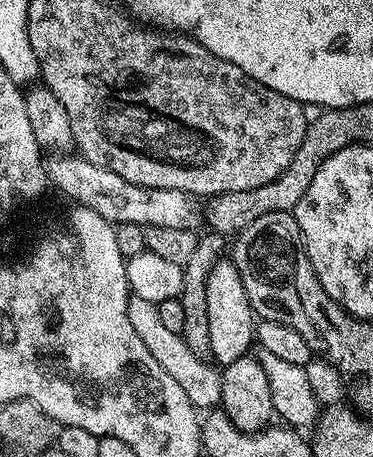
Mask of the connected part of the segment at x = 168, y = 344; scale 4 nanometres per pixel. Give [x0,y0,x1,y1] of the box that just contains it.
[128,296,220,408]

